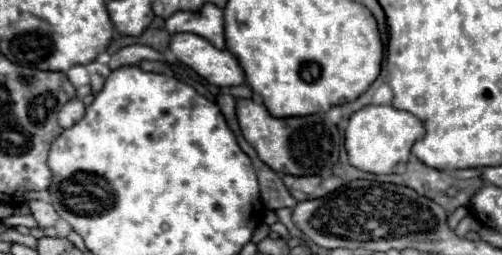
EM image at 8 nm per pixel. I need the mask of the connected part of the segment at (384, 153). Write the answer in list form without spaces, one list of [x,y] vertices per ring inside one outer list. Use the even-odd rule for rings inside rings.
[[[367,105],[349,117],[349,125],[345,129],[345,149],[349,153],[349,163],[361,171],[377,175],[403,173],[413,143],[423,135],[425,127],[415,115],[399,111],[393,105]]]

